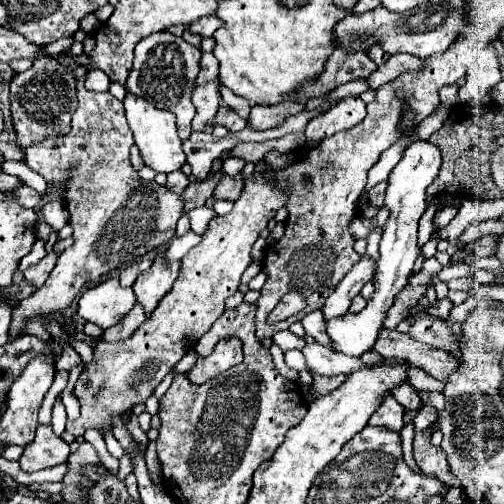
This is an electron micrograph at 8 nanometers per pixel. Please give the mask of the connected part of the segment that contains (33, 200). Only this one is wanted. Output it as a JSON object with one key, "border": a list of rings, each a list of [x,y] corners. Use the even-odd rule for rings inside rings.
{"border":[[[24,187],[24,189],[18,189],[16,197],[18,197],[18,201],[20,201],[24,207],[30,207],[30,209],[34,209],[34,207],[38,205],[38,201],[42,199],[42,195],[40,195],[38,191],[34,191],[32,187]]]}

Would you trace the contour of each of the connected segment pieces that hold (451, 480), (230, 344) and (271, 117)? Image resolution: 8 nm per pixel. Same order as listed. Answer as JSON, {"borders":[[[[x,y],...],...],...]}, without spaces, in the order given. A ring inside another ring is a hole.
{"borders":[[[[420,431],[414,437],[414,459],[426,475],[440,479],[448,487],[460,487],[460,481],[448,471],[444,451],[430,443],[430,435],[426,431]]],[[[224,337],[216,343],[214,351],[208,357],[198,357],[194,367],[186,373],[190,383],[202,385],[208,379],[228,371],[230,367],[242,363],[242,343],[236,337]]],[[[284,101],[284,103],[278,103],[278,105],[256,105],[252,107],[250,111],[250,119],[248,119],[248,125],[254,127],[254,129],[272,129],[272,127],[278,127],[286,117],[290,115],[296,115],[304,111],[304,103],[298,103],[298,101]]]]}

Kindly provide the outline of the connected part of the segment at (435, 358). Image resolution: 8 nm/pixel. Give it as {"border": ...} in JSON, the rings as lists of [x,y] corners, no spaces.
{"border":[[[390,329],[380,331],[374,351],[378,351],[382,357],[396,357],[412,365],[420,365],[420,369],[440,381],[448,381],[448,375],[456,369],[456,363],[460,363],[444,349],[434,349],[424,343],[416,343],[408,333],[398,333]]]}

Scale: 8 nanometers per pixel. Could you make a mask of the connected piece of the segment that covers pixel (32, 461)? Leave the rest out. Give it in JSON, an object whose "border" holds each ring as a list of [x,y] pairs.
{"border":[[[40,425],[36,431],[36,439],[28,447],[24,447],[24,453],[20,457],[20,467],[22,471],[32,473],[66,463],[68,455],[70,455],[68,443],[56,437],[50,425]]]}

